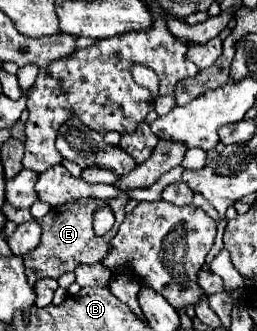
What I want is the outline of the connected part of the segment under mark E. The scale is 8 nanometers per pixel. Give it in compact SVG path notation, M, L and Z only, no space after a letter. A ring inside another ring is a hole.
M81 198L81 202L69 202L51 208L43 220L41 220L41 242L37 248L23 255L25 274L30 286L35 286L41 278L59 279L65 272L73 272L81 264L97 264L107 254L107 240L105 236L99 238L91 224L93 224L93 212L101 206L99 198Z

